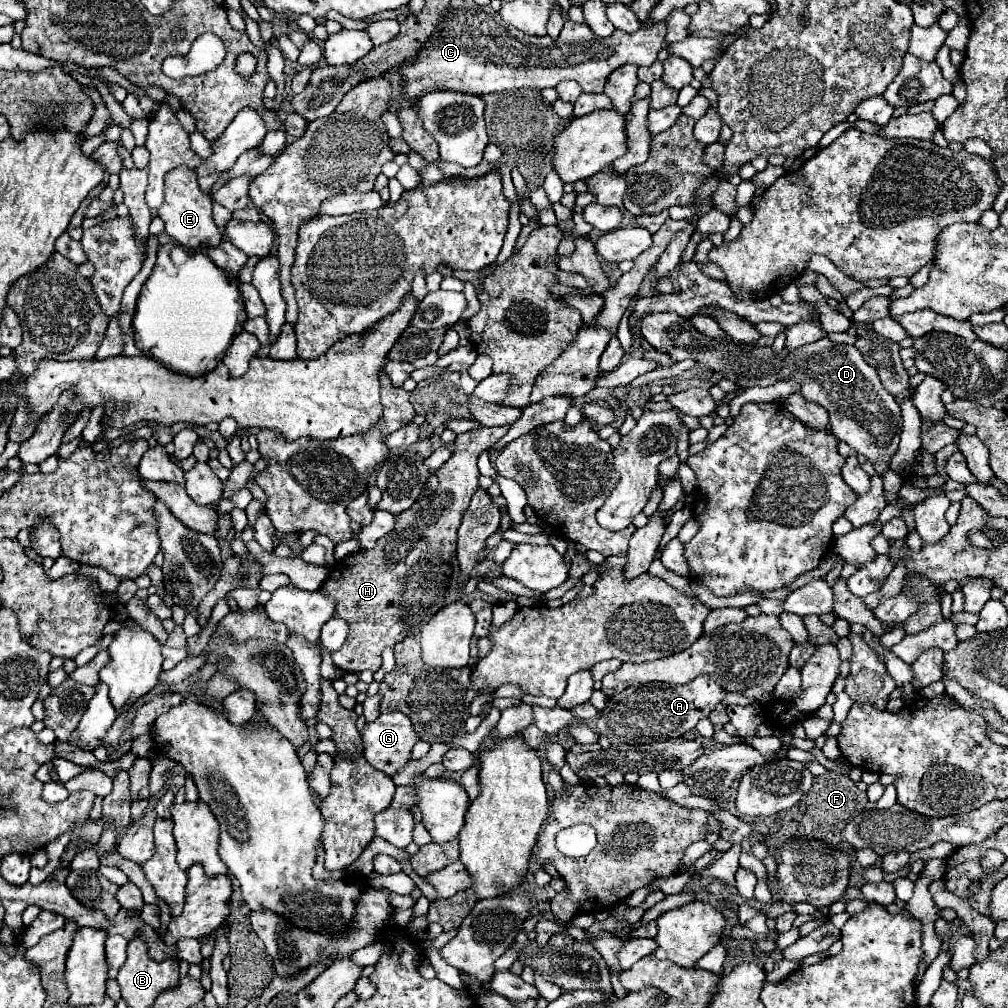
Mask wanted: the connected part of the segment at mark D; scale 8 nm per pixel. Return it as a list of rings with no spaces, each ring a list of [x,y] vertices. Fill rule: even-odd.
[[[676,312],[644,314],[640,320],[640,332],[656,350],[666,352],[670,358],[692,358],[696,362],[702,362],[706,368],[722,372],[724,378],[742,388],[770,386],[782,378],[794,378],[802,384],[800,392],[806,400],[812,400],[828,410],[830,432],[838,440],[850,444],[870,462],[890,462],[898,450],[902,434],[900,406],[894,396],[884,390],[874,368],[868,366],[862,360],[862,354],[850,344],[834,344],[828,338],[822,338],[796,350],[784,348],[780,354],[772,356],[770,346],[736,344],[730,338],[708,338]]]

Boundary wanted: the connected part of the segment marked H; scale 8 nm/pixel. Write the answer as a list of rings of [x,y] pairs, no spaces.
[[[508,426],[474,428],[458,434],[452,446],[452,458],[436,470],[438,488],[418,498],[406,512],[400,512],[392,532],[382,536],[376,548],[350,554],[330,568],[330,576],[320,592],[334,598],[334,616],[348,622],[348,638],[342,648],[332,654],[336,668],[356,674],[364,670],[376,672],[380,668],[380,654],[386,646],[392,648],[408,636],[418,636],[422,624],[446,606],[456,532],[478,488],[478,456],[486,448],[492,448],[506,430]]]

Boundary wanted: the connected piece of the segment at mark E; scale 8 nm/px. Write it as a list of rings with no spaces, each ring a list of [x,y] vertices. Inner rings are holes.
[[[178,166],[170,170],[164,178],[164,202],[158,208],[158,216],[166,224],[166,232],[172,240],[182,244],[184,248],[200,248],[200,246],[218,246],[222,242],[222,234],[212,220],[212,198],[198,188],[198,176],[188,166]]]

